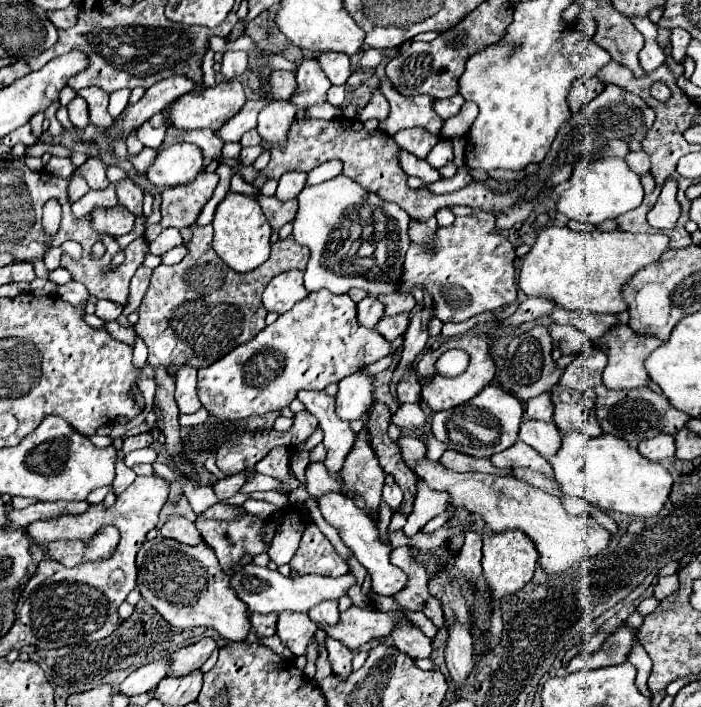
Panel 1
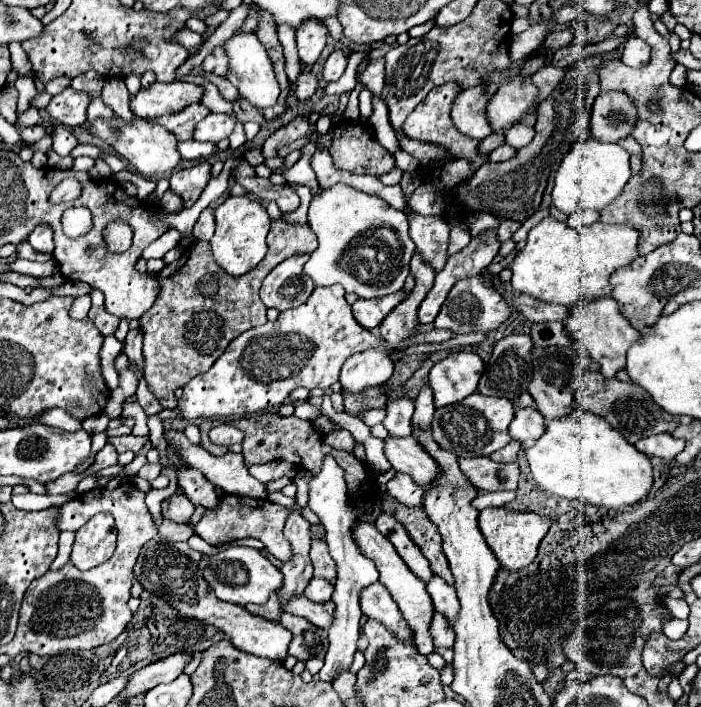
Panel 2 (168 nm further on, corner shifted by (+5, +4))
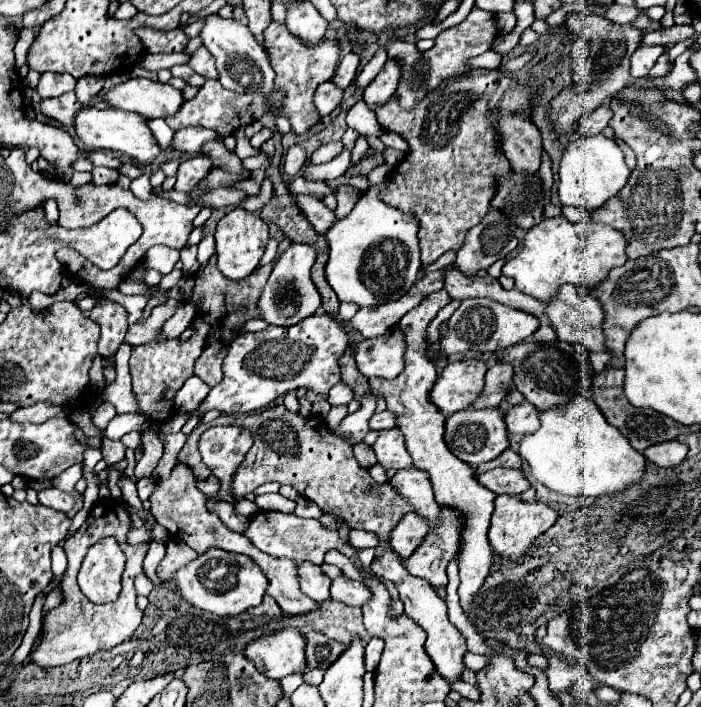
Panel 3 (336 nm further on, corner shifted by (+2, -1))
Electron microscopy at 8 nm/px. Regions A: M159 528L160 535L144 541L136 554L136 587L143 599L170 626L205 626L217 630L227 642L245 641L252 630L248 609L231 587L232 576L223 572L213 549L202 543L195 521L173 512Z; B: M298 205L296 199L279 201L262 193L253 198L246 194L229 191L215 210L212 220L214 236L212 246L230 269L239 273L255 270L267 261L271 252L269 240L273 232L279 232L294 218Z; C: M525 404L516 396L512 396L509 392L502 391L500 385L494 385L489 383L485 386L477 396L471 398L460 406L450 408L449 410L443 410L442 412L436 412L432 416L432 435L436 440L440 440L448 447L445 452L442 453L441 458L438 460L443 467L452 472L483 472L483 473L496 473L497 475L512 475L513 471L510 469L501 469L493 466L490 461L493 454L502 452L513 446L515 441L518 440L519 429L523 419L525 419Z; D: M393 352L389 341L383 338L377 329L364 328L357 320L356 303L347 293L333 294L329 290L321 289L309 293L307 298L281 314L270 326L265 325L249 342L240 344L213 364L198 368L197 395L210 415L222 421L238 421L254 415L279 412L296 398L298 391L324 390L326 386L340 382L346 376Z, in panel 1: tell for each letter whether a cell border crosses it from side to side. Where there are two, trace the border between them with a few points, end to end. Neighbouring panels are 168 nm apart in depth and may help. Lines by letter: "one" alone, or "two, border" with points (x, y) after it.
A: two, border (160, 535), (173, 537), (178, 541), (188, 544), (201, 543)
B: two, border (256, 198), (264, 215), (272, 232)
C: two, border (448, 447), (469, 455), (489, 458)
D: one

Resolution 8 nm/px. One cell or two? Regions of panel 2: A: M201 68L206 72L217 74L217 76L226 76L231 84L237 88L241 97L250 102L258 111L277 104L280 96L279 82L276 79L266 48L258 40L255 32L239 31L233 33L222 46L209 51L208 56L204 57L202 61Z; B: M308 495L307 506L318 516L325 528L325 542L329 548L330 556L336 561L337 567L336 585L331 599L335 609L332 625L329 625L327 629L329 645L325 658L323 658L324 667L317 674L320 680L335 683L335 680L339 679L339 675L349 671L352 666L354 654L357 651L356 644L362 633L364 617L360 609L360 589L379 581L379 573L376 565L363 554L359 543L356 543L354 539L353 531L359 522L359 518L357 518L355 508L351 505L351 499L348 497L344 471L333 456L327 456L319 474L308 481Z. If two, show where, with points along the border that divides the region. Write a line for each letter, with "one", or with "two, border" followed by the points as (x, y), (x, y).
A: two, border (222, 46), (221, 48), (227, 59), (225, 75)
B: one

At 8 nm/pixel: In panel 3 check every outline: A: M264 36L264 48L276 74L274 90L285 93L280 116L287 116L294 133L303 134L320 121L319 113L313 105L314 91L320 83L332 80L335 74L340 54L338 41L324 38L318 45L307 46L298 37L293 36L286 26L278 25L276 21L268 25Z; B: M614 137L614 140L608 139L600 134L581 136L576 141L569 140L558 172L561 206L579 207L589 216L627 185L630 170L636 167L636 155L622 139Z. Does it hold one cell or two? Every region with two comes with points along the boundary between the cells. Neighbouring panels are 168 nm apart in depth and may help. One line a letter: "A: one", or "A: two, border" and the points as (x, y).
A: one
B: two, border (614, 140), (622, 150), (624, 163), (629, 170)

